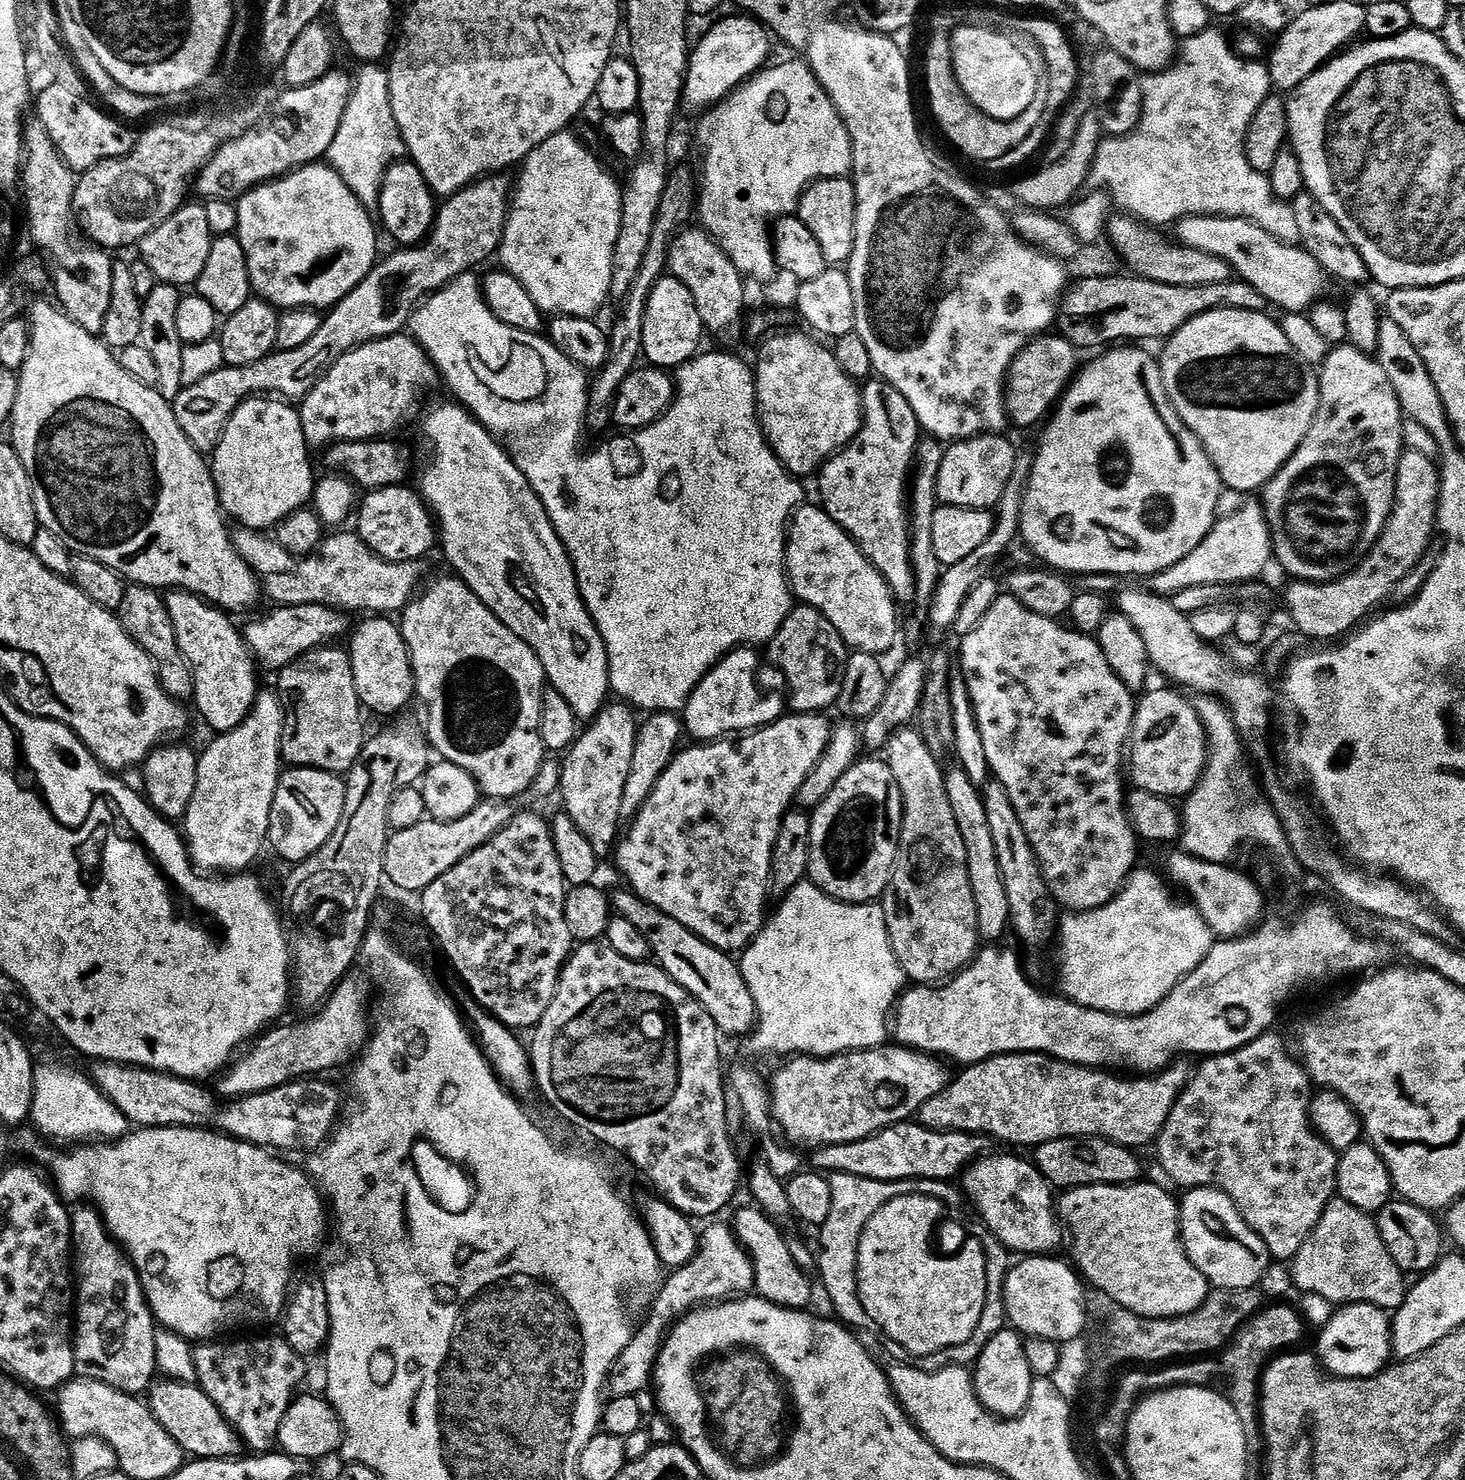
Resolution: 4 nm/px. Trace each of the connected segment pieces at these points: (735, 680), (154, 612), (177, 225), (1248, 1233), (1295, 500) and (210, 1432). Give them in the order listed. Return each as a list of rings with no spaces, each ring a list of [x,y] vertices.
[[[741,646],[739,648],[732,649],[728,655],[724,656],[709,672],[705,674],[702,678],[700,685],[695,688],[690,694],[690,698],[686,702],[684,711],[682,713],[682,719],[684,721],[684,731],[689,737],[693,736],[691,739],[696,742],[711,742],[713,740],[723,740],[725,738],[735,737],[737,734],[747,734],[749,732],[755,732],[761,728],[765,728],[768,724],[773,724],[775,720],[779,720],[781,716],[785,715],[786,712],[786,700],[783,695],[779,696],[776,692],[764,692],[764,688],[760,685],[760,660],[762,664],[762,656],[760,656],[755,647],[752,646]]]
[[[128,584],[126,598],[122,598],[122,606],[118,613],[120,625],[150,654],[156,663],[156,672],[160,675],[166,694],[181,702],[193,699],[192,694],[192,668],[182,654],[182,646],[178,646],[178,634],[174,630],[174,622],[168,613],[168,601],[157,589],[147,588],[141,584]]]
[[[185,203],[166,222],[162,222],[146,238],[142,238],[138,245],[138,256],[154,270],[157,281],[162,284],[173,284],[181,290],[186,286],[195,285],[196,280],[206,270],[206,258],[210,258],[210,246],[213,237],[210,234],[210,225],[206,219],[204,204]]]
[[[1189,1188],[1180,1205],[1180,1240],[1190,1262],[1216,1288],[1242,1290],[1259,1285],[1266,1274],[1270,1257],[1262,1238],[1242,1218],[1234,1202],[1217,1188]]]
[[[1345,342],[1329,351],[1318,375],[1320,378],[1320,405],[1314,422],[1310,426],[1306,438],[1302,438],[1298,450],[1294,450],[1292,457],[1282,465],[1278,474],[1274,474],[1274,478],[1268,481],[1262,489],[1262,495],[1264,495],[1262,507],[1264,516],[1268,520],[1268,529],[1272,532],[1272,554],[1275,563],[1277,565],[1280,563],[1292,578],[1332,578],[1355,568],[1371,552],[1373,546],[1379,542],[1380,535],[1384,533],[1388,519],[1392,517],[1392,508],[1396,504],[1396,475],[1400,457],[1406,451],[1406,445],[1404,445],[1406,417],[1394,394],[1394,386],[1390,386],[1390,378],[1386,378],[1386,370],[1379,359],[1376,361],[1376,358],[1369,353],[1353,348],[1351,344]]]
[[[164,1378],[151,1389],[151,1394],[150,1407],[153,1414],[156,1415],[166,1432],[174,1438],[174,1442],[178,1442],[178,1446],[189,1457],[197,1460],[226,1460],[235,1457],[237,1455],[235,1452],[242,1448],[241,1441],[233,1432],[231,1424],[220,1413],[218,1406],[210,1402],[210,1398],[199,1386],[178,1384],[171,1379]]]

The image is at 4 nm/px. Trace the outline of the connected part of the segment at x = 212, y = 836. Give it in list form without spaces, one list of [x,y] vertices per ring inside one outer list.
[[[262,690],[256,696],[250,714],[232,731],[223,732],[199,755],[196,790],[182,821],[182,832],[186,837],[192,863],[197,869],[212,874],[244,874],[260,856],[260,851],[268,844],[270,830],[270,810],[273,808],[274,794],[282,775],[283,756],[281,740],[284,733],[284,704],[275,692]]]

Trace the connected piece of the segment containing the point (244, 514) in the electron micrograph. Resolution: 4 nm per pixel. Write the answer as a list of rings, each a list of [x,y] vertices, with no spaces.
[[[249,398],[236,408],[210,467],[225,513],[245,528],[272,530],[313,499],[314,475],[299,411],[280,398],[258,399]]]

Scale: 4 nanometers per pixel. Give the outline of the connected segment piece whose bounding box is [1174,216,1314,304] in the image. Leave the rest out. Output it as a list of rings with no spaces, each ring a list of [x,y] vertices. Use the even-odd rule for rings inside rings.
[[[1186,216],[1183,220],[1176,221],[1174,231],[1176,231],[1175,239],[1179,243],[1194,250],[1202,250],[1202,254],[1217,256],[1226,261],[1238,273],[1239,279],[1254,286],[1254,290],[1267,297],[1269,303],[1276,304],[1278,300],[1313,299],[1311,296],[1314,261],[1310,253],[1304,251],[1303,247],[1274,238],[1274,234],[1266,234],[1266,230],[1258,226],[1258,222],[1233,216]]]

